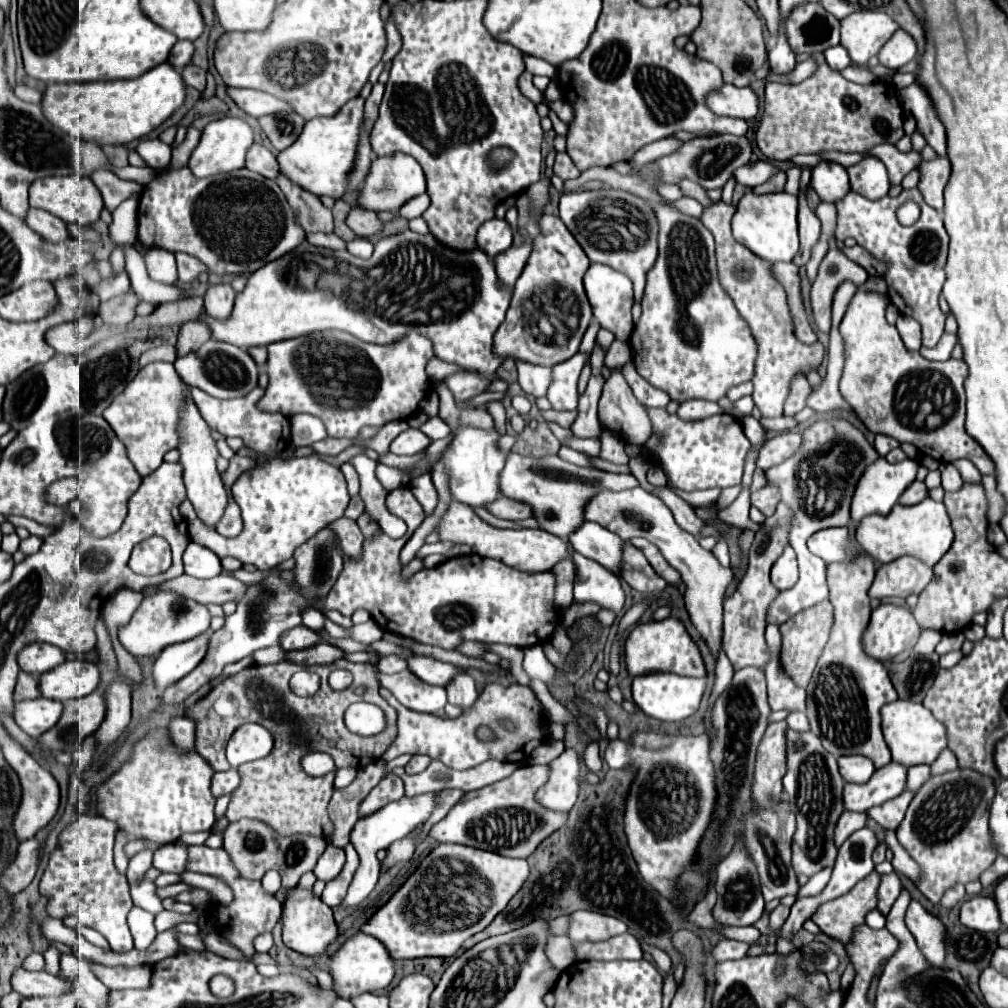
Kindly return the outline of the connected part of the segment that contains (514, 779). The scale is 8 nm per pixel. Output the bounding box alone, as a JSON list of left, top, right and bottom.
[430,765,566,859]

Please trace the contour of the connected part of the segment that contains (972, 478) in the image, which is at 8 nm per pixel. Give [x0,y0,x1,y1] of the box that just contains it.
[954,459,982,483]

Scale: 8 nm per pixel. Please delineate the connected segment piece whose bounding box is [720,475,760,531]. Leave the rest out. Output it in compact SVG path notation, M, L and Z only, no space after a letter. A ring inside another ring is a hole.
M744 475L740 495L736 497L736 501L734 501L730 507L726 507L726 509L722 509L722 511L720 511L720 519L722 519L724 523L736 525L736 527L740 527L740 529L750 527L750 529L758 531L758 527L760 527L760 525L752 523L752 521L750 521L750 517L748 517L748 507L750 507L750 485L752 485L752 477Z

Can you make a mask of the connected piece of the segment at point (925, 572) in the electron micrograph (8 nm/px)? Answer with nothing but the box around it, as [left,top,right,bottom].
[868,557,932,599]

